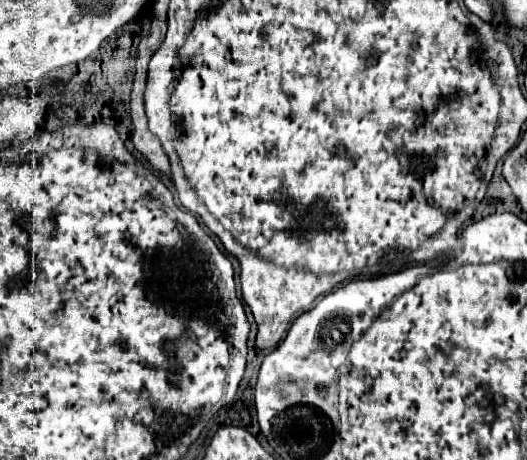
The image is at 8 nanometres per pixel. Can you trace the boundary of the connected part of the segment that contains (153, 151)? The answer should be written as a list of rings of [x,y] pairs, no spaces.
[[[155,47],[151,49],[139,49],[137,55],[137,71],[133,79],[133,91],[131,91],[131,119],[133,119],[133,133],[131,141],[135,149],[147,157],[147,161],[157,169],[169,175],[169,161],[167,155],[159,143],[159,139],[153,137],[153,133],[147,129],[147,117],[143,109],[143,89],[145,89],[145,79],[147,79],[147,63],[149,57],[153,55]]]

